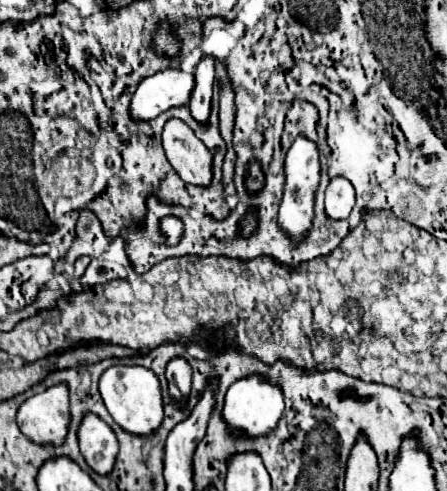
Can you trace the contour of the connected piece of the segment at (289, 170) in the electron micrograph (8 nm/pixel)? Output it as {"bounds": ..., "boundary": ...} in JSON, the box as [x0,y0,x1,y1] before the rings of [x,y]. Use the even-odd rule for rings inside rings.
{"bounds":[279,135,319,239],"boundary":[[[299,135],[295,143],[291,145],[287,159],[285,159],[285,173],[287,173],[287,185],[283,193],[283,201],[279,207],[279,225],[289,233],[293,239],[305,239],[307,231],[311,229],[313,219],[313,195],[319,185],[319,151],[313,141]]]}

